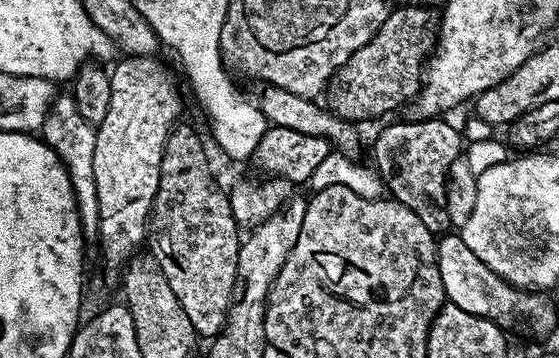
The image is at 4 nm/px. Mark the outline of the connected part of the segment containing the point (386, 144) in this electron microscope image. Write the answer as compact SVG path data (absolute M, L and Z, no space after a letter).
M416 118L413 124L388 124L376 136L375 171L391 199L414 210L426 230L444 234L452 228L446 210L450 166L462 156L462 132L444 118Z

